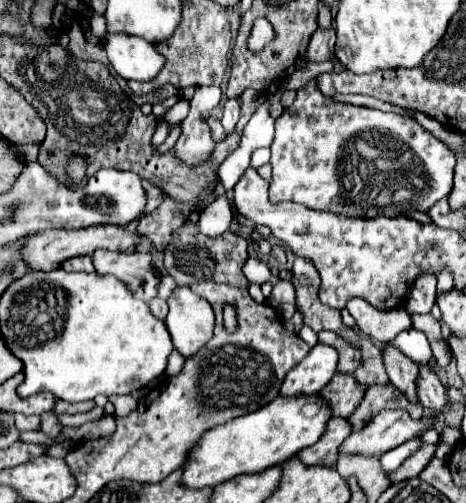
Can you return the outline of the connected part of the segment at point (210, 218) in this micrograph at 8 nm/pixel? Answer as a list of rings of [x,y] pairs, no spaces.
[[[218,196],[214,204],[202,210],[198,228],[202,234],[210,238],[220,238],[230,228],[230,220],[232,220],[232,210],[228,206],[228,200],[226,196]]]

